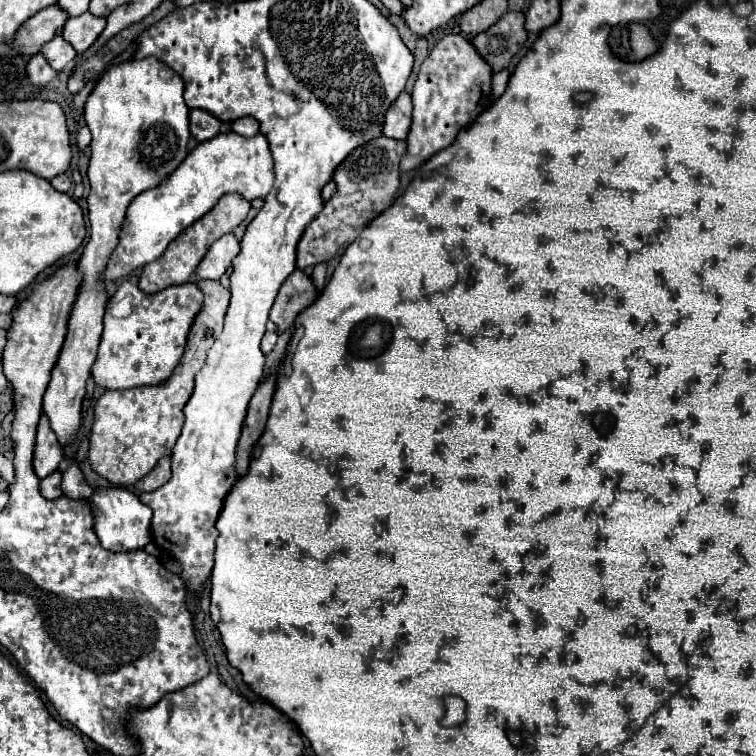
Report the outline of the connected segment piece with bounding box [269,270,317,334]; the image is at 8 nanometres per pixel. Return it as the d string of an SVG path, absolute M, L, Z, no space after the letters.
M295 270L279 288L279 294L275 298L271 320L277 324L277 332L285 332L297 314L305 308L309 308L317 300L317 288L311 282L311 278L303 270Z

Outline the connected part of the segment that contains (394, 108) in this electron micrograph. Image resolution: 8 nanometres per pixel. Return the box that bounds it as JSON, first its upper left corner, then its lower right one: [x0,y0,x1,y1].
[383,92,411,140]

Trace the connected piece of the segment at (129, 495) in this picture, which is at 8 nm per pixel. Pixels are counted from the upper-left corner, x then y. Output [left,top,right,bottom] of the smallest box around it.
[89,488,151,552]

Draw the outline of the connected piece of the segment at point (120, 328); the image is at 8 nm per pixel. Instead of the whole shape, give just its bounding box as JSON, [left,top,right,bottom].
[91,276,203,390]

